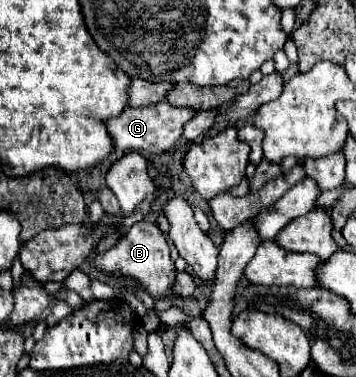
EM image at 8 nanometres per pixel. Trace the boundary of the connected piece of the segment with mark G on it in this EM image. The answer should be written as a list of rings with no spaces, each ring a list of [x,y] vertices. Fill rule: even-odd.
[[[155,102],[151,106],[143,106],[143,108],[125,108],[119,116],[105,120],[107,124],[107,132],[113,138],[115,148],[121,150],[147,150],[153,154],[165,152],[171,146],[175,146],[181,136],[183,136],[183,124],[187,120],[191,120],[195,116],[193,110],[187,108],[175,108],[169,102]]]

